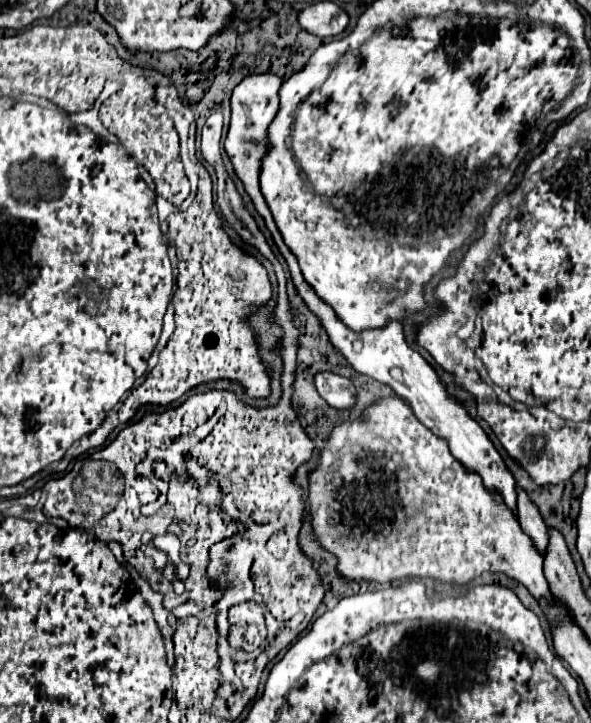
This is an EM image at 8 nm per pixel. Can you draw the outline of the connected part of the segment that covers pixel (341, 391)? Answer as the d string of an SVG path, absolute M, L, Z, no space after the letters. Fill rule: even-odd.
M319 372L315 376L315 386L321 398L337 410L351 410L357 404L357 388L349 378L343 378L333 372Z

